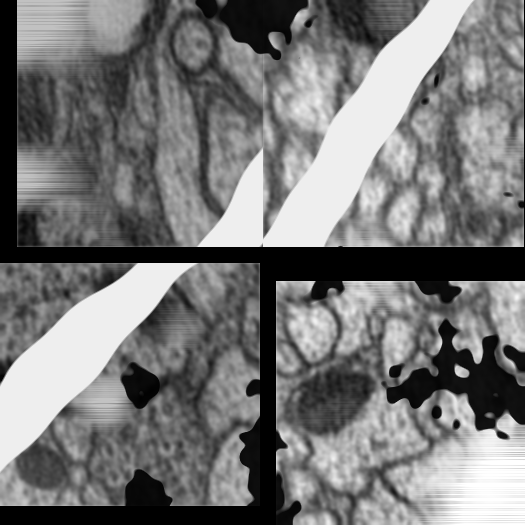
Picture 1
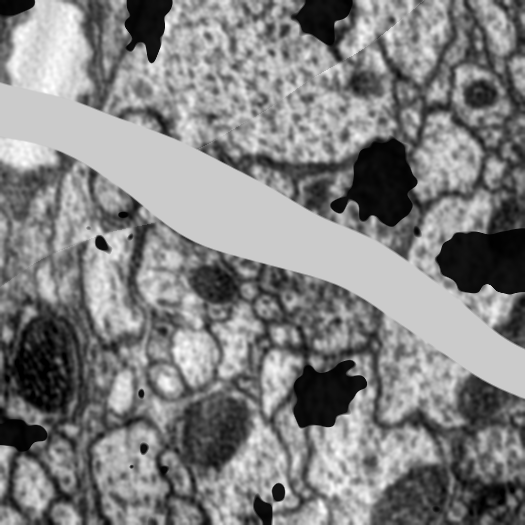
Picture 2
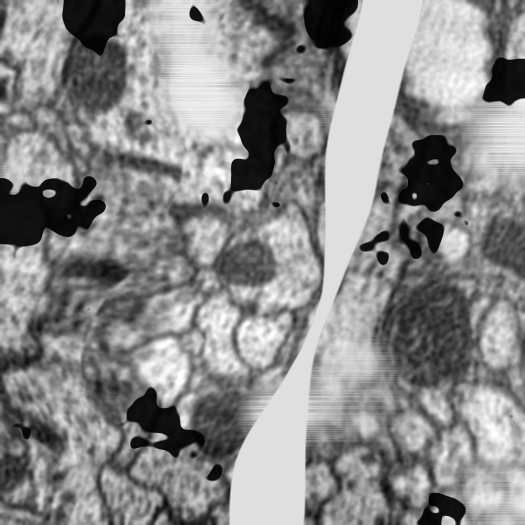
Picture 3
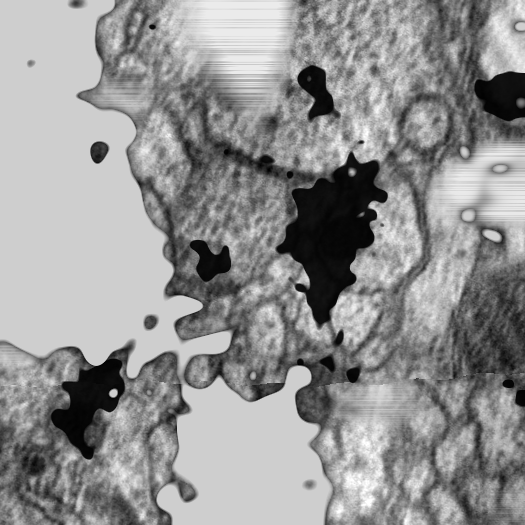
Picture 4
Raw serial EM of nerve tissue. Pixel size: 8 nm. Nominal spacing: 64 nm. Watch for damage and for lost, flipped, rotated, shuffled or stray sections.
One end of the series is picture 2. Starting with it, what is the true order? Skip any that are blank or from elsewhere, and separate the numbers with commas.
2, 1, 4, 3

